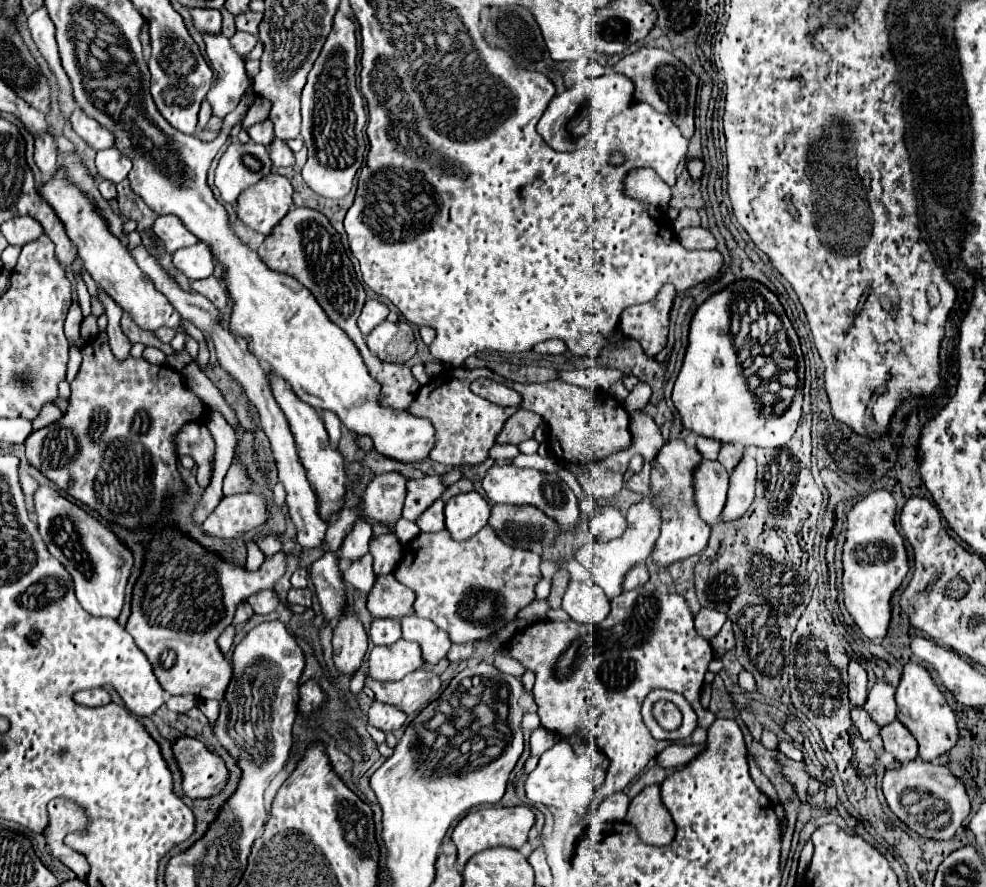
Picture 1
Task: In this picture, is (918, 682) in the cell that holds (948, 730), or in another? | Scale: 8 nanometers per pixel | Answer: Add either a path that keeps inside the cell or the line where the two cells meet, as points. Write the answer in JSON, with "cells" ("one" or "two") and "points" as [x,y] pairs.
{"cells":"one","points":[[929,718]]}

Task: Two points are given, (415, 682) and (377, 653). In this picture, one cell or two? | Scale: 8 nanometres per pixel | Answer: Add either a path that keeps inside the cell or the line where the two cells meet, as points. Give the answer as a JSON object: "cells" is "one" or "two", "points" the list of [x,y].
{"cells":"two","points":[[367,678],[375,679],[382,683],[399,681],[406,677],[406,675],[425,666]]}

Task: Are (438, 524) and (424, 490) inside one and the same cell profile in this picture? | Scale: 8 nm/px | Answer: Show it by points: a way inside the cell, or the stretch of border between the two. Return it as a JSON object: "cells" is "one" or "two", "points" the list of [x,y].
{"cells":"two","points":[[416,522],[416,519],[440,498]]}

